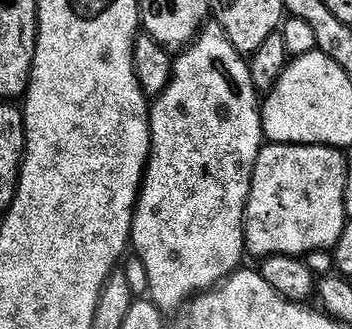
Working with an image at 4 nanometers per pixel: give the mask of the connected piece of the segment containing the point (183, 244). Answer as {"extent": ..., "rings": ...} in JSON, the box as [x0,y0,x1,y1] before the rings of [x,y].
{"extent":[130,25,265,312],"rings":[[[208,25],[174,63],[171,83],[150,107],[151,157],[135,207],[130,240],[147,269],[150,301],[167,312],[174,306],[182,307],[192,296],[212,289],[240,269],[239,261],[245,255],[245,215],[251,178],[259,151],[265,145],[261,98],[255,95],[257,83],[251,78],[248,59],[233,48],[222,26]]]}

